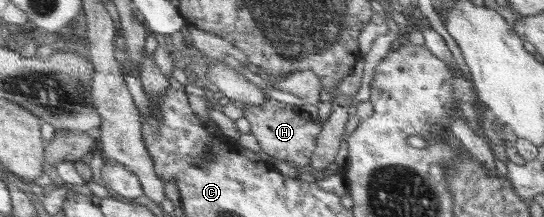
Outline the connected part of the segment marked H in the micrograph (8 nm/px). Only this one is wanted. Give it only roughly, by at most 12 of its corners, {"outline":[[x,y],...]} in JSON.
{"outline":[[241,105],[266,154],[308,169],[320,126],[307,107]]}

